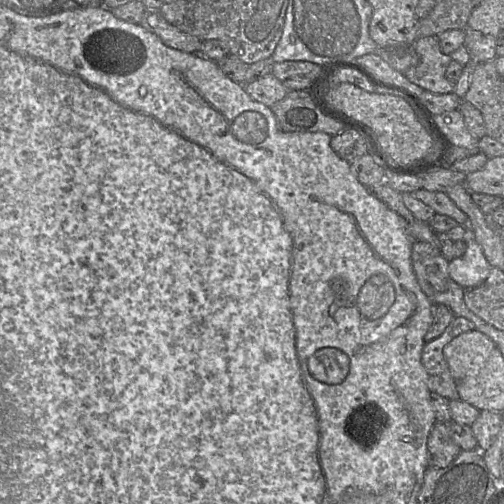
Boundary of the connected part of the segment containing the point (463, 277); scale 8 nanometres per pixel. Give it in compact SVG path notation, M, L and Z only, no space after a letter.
M469 235L466 239L466 251L462 257L449 262L450 277L463 288L473 288L482 284L489 276L492 266L488 262L481 246Z

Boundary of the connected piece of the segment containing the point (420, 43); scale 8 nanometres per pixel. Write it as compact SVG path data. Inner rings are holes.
M417 37L411 47L419 57L418 65L403 74L412 83L433 93L451 93L455 81L447 79L445 70L452 58L442 53L437 37Z

